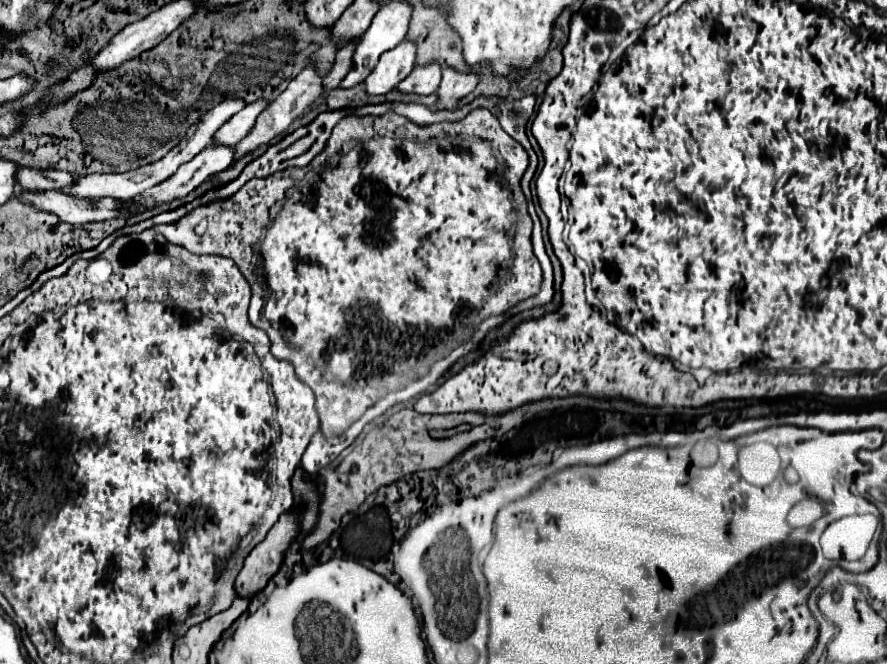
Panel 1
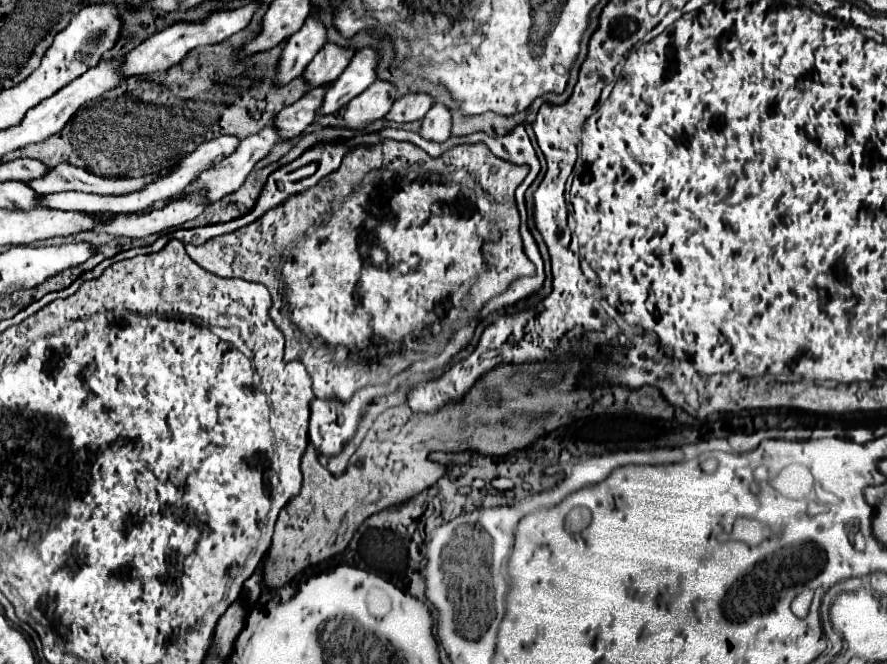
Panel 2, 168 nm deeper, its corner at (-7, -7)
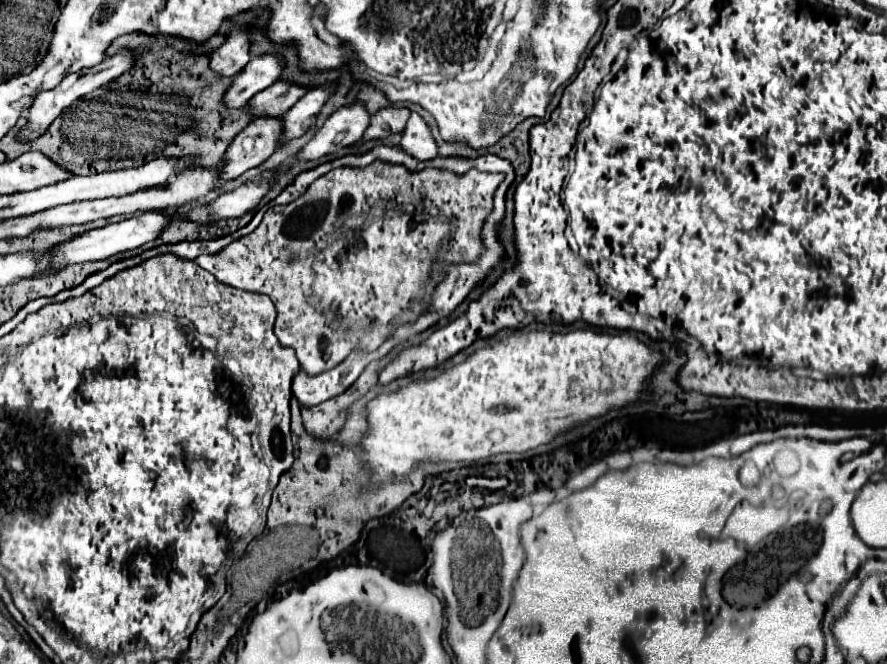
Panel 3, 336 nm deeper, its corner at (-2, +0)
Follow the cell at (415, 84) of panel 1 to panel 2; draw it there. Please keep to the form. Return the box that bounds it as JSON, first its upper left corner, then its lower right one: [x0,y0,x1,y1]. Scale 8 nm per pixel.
[385,93,431,123]

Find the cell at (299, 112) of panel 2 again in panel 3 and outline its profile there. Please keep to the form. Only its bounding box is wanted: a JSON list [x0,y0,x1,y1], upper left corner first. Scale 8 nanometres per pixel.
[220,116,282,180]

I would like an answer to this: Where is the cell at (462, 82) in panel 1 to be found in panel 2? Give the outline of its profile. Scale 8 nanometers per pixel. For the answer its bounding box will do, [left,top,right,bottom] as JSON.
[421,103,451,143]

